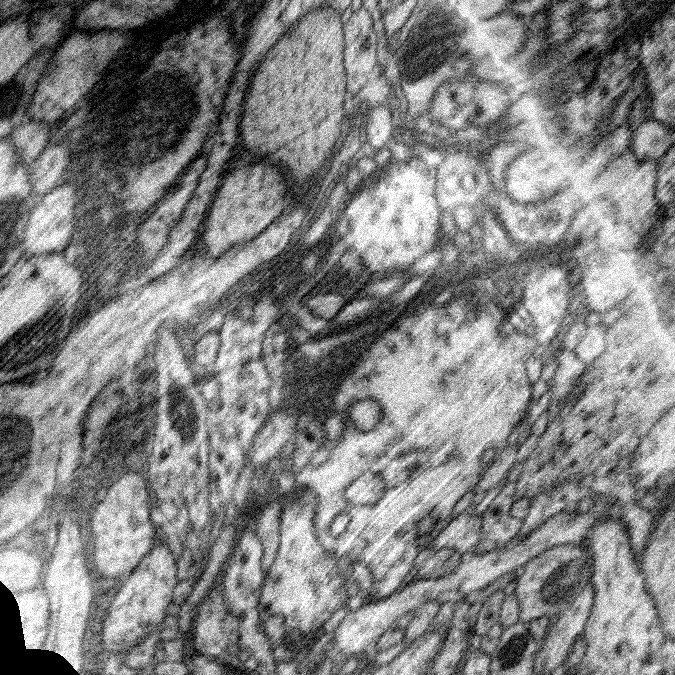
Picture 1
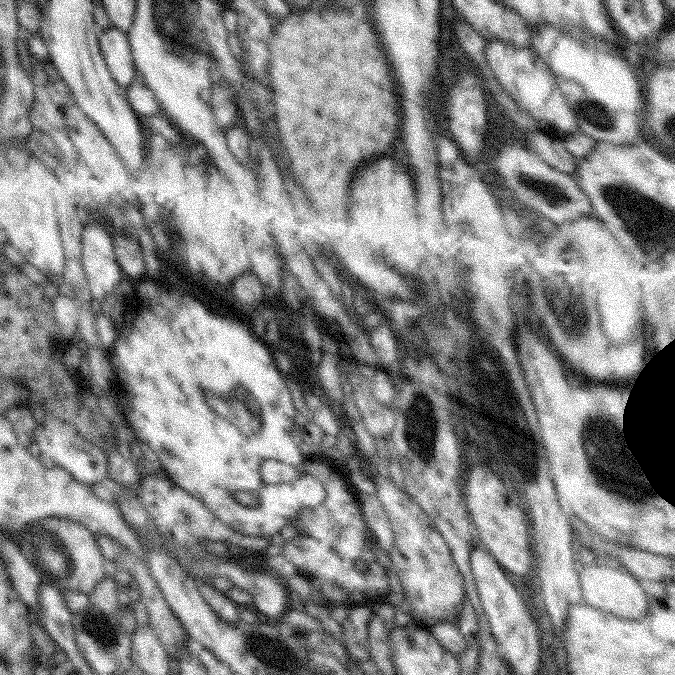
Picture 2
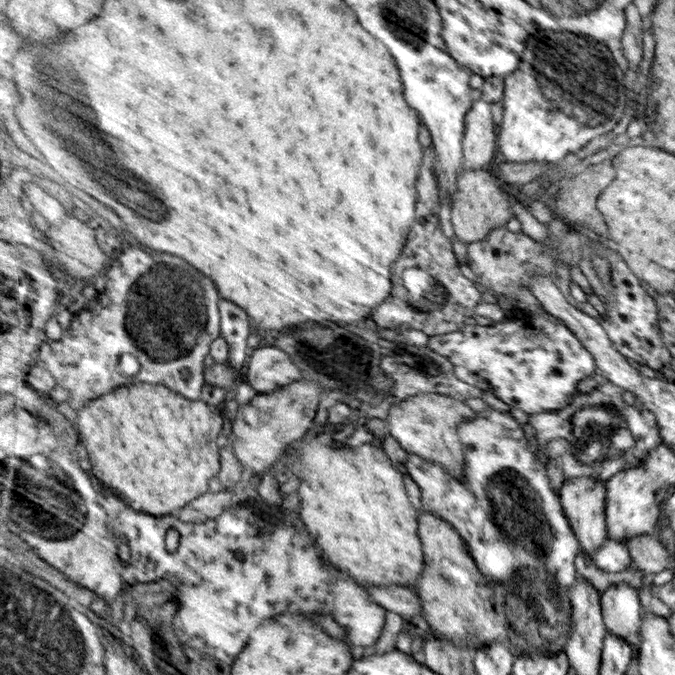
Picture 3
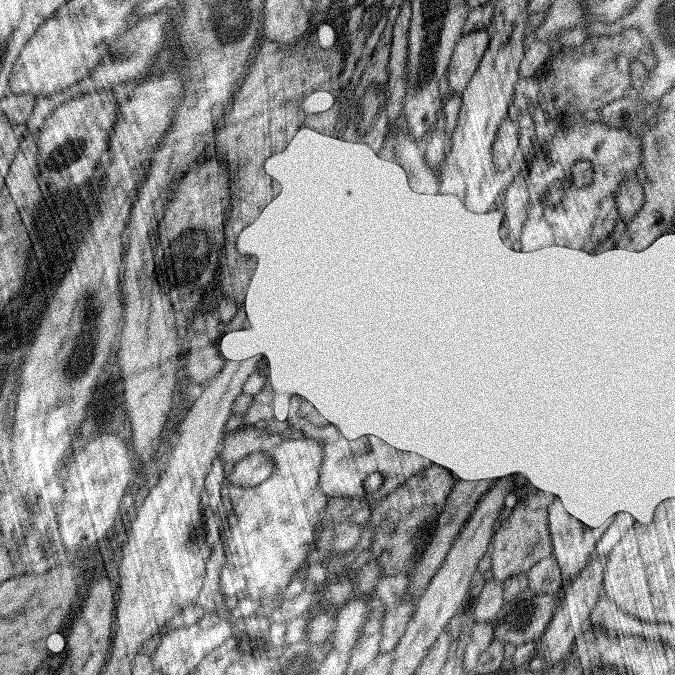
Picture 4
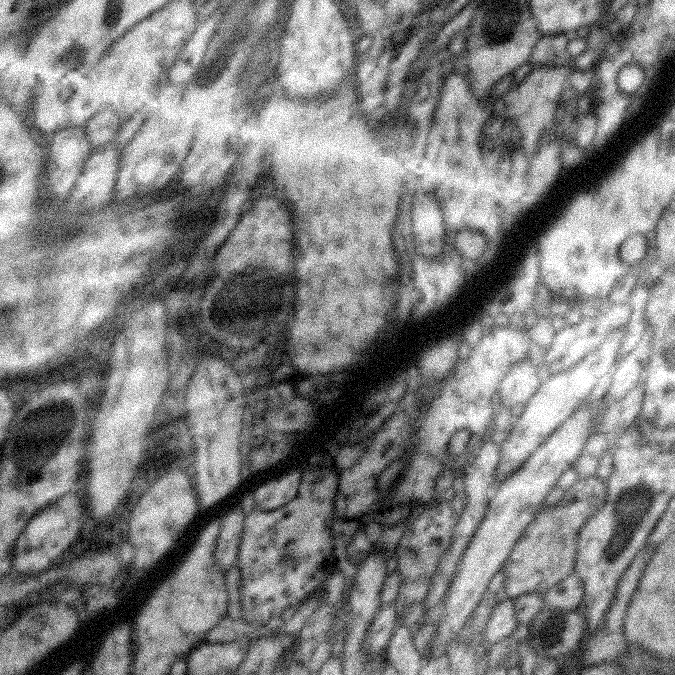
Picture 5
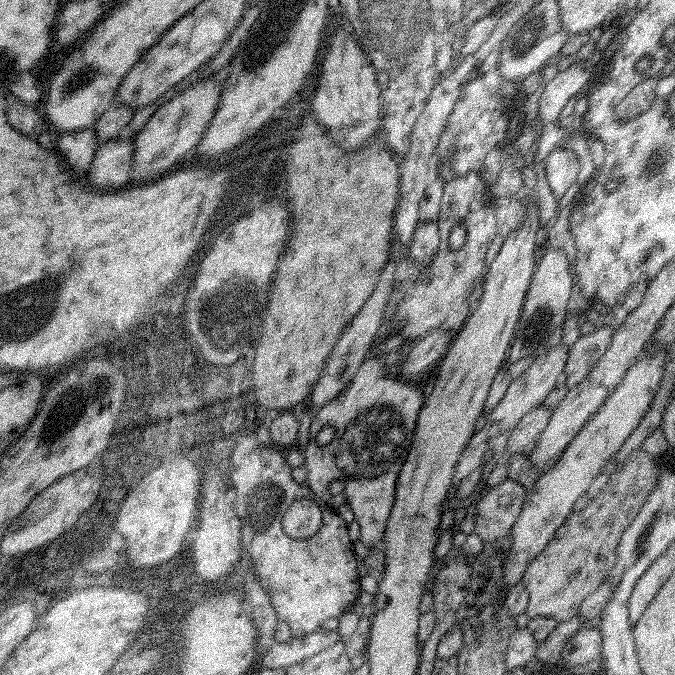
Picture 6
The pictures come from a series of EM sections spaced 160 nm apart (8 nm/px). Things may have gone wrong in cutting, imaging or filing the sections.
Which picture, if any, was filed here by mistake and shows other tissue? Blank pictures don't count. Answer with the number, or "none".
3

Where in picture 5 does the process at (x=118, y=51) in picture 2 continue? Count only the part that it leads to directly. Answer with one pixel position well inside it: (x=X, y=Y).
(x=532, y=108)

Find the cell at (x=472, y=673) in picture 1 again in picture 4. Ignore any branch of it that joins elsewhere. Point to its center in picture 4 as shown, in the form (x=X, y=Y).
(x=436, y=657)

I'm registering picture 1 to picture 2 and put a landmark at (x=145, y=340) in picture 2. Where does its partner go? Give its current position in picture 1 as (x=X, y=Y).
(x=500, y=370)

